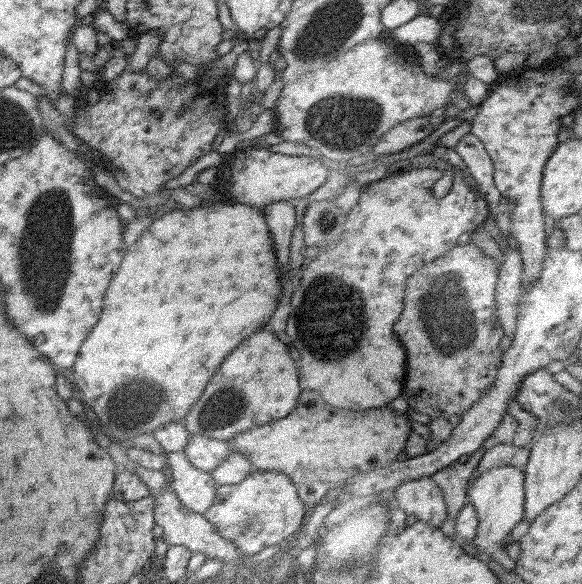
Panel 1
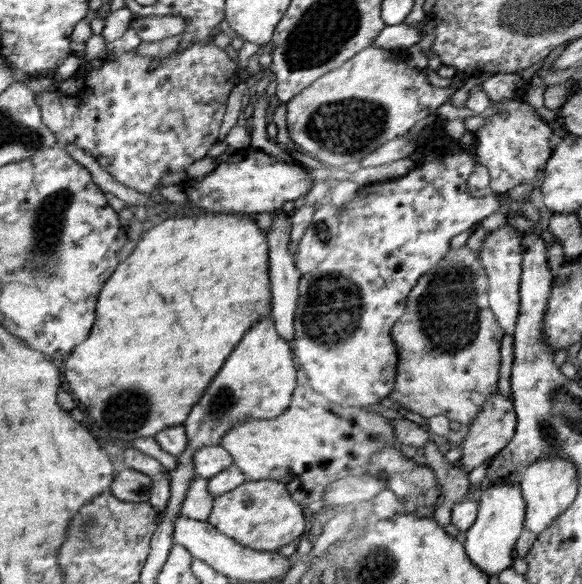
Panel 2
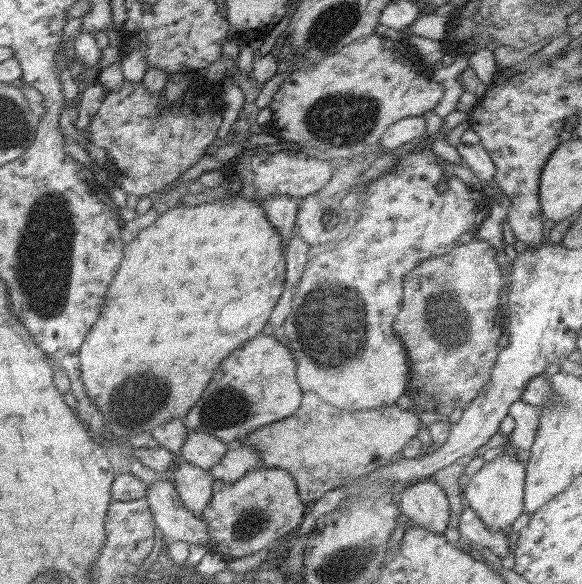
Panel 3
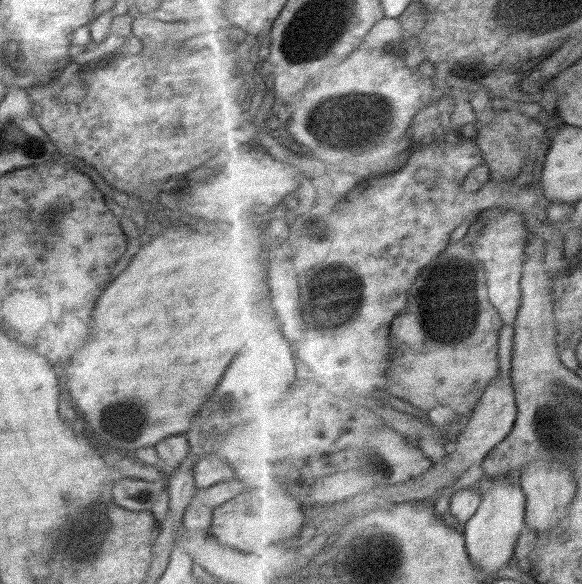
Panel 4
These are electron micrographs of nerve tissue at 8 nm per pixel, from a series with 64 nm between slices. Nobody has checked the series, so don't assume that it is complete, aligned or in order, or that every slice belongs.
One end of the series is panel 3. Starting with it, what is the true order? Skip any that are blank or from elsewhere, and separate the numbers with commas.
3, 1, 2, 4

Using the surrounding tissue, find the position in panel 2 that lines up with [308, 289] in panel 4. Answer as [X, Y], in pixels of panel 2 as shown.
[309, 296]

